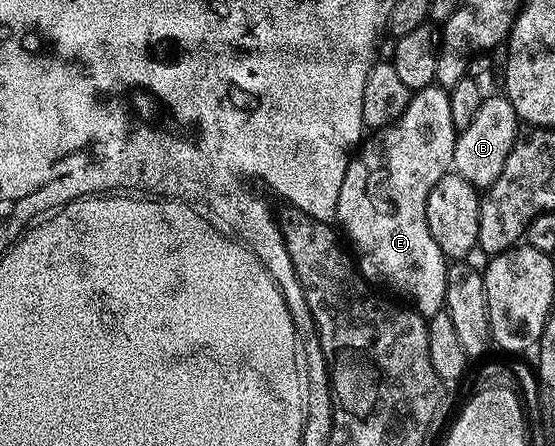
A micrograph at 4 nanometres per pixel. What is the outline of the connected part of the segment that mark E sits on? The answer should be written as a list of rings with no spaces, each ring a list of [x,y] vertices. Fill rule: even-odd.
[[[432,83],[427,88],[419,88],[411,95],[408,106],[404,110],[404,114],[389,127],[375,131],[374,136],[365,141],[361,145],[360,151],[357,153],[356,162],[350,163],[348,170],[344,174],[344,186],[340,186],[340,202],[336,206],[333,215],[338,219],[337,227],[344,233],[345,239],[354,243],[353,251],[356,253],[356,267],[367,281],[373,282],[375,285],[387,284],[394,292],[399,292],[402,296],[407,296],[409,303],[415,312],[427,318],[435,316],[437,312],[443,311],[446,306],[446,269],[448,261],[446,255],[440,250],[440,246],[436,246],[436,238],[432,238],[432,234],[428,230],[428,194],[432,194],[432,186],[436,186],[436,182],[440,182],[440,178],[444,178],[446,173],[454,167],[454,141],[456,133],[452,126],[452,106],[450,105],[450,94],[445,88],[438,87],[437,83]]]

